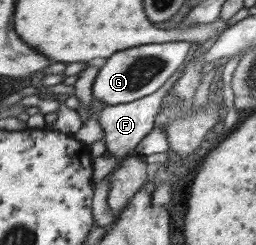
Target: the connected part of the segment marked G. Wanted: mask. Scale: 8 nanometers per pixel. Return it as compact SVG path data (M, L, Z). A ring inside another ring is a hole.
M172 41L138 45L117 51L107 58L107 62L95 76L92 85L94 99L100 99L107 105L119 105L131 103L155 93L182 67L189 50L189 41Z

